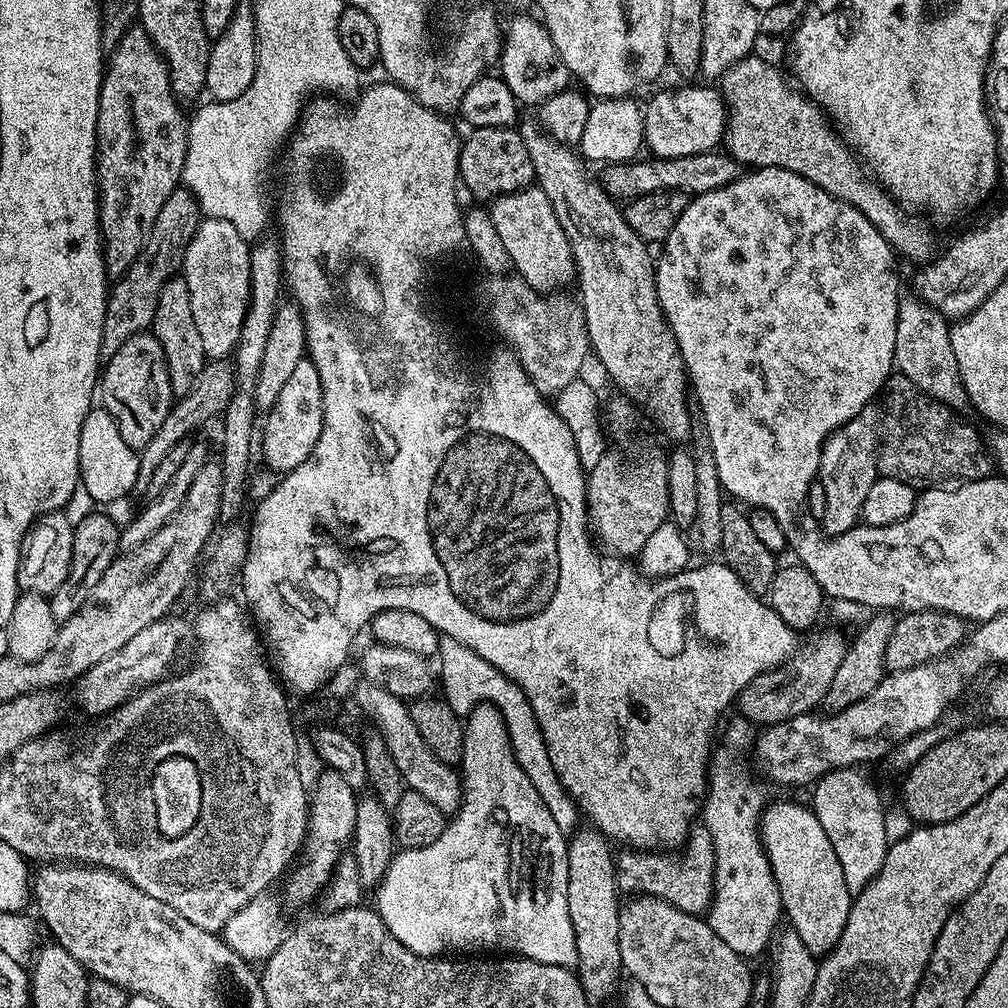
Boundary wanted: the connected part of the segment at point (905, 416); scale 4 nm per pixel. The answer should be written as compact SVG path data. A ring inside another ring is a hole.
M893 374L882 392L882 423L876 450L876 470L880 476L898 478L910 487L923 490L949 482L983 480L993 475L994 465L972 424L959 420L953 409L931 400L910 378Z

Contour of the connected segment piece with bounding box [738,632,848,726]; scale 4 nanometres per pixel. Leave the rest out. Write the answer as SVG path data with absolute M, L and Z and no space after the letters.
M822 633L817 640L797 650L786 666L763 672L747 684L738 697L739 715L753 726L771 726L815 713L823 705L826 690L830 690L830 682L834 682L834 674L838 674L847 649L846 636L844 640L842 633Z

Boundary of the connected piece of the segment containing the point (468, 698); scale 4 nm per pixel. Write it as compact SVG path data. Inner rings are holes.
M441 639L438 649L438 680L444 683L443 699L447 700L450 710L461 718L468 715L482 702L493 704L502 714L506 722L506 730L510 738L510 746L514 750L514 758L522 770L526 770L526 778L530 778L534 790L538 790L538 798L546 802L546 810L554 814L554 822L558 822L558 830L571 834L578 827L578 809L568 797L568 791L562 786L558 774L554 774L554 766L550 766L550 750L546 750L546 738L542 738L542 730L538 726L538 718L534 718L534 710L522 694L522 690L506 674L502 674L486 658L478 658L470 646L462 646L462 642Z

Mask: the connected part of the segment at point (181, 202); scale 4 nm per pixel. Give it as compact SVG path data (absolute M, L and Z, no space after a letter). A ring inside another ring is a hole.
M177 186L166 198L158 218L152 223L152 229L144 240L144 249L134 258L130 270L126 270L111 285L106 306L106 318L102 322L102 346L100 359L107 362L111 356L118 354L126 338L151 329L154 310L158 306L158 294L162 286L177 275L182 268L182 257L190 238L198 230L202 213L192 193L183 186Z

